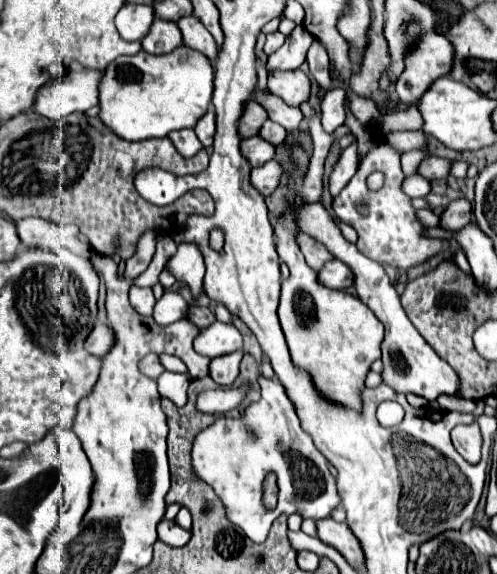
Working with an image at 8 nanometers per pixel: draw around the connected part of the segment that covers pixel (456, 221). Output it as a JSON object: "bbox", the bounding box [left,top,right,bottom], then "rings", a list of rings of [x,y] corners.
{"bbox":[442,197,472,231],"rings":[[[460,197],[460,199],[452,201],[446,207],[446,211],[442,213],[442,227],[456,231],[456,229],[464,227],[470,221],[470,217],[472,217],[472,203],[468,199]]]}

